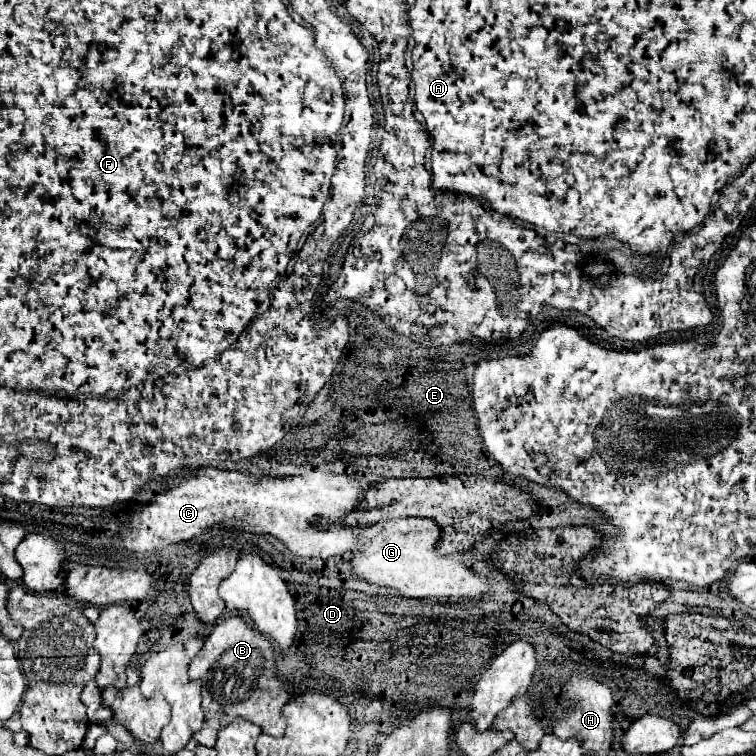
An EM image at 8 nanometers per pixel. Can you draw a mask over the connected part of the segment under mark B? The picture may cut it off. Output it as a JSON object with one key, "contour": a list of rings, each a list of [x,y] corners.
{"contour":[[[231,616],[217,624],[189,664],[189,678],[201,680],[203,684],[204,722],[193,738],[199,744],[214,747],[219,728],[227,726],[235,718],[245,718],[261,726],[263,734],[283,736],[285,720],[281,710],[289,702],[289,684],[275,676],[273,664],[275,648],[271,640],[245,622],[245,618]]]}

